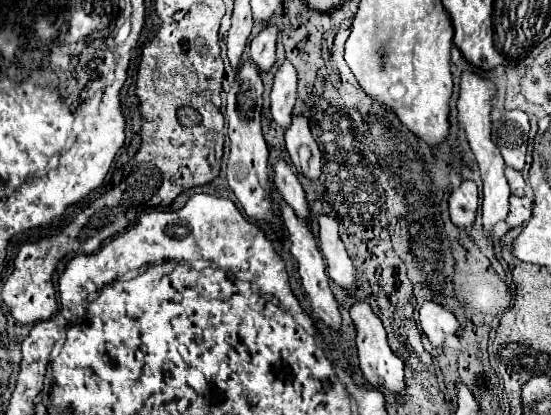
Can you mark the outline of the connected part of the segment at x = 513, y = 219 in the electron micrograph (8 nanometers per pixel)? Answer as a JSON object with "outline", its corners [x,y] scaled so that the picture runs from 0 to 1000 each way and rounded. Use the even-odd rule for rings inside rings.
{"outline":[[[926,477],[926,511],[918,525],[918,540],[926,549],[936,549],[944,540],[951,540],[962,520],[966,520],[966,501],[969,501],[969,477]]]}

